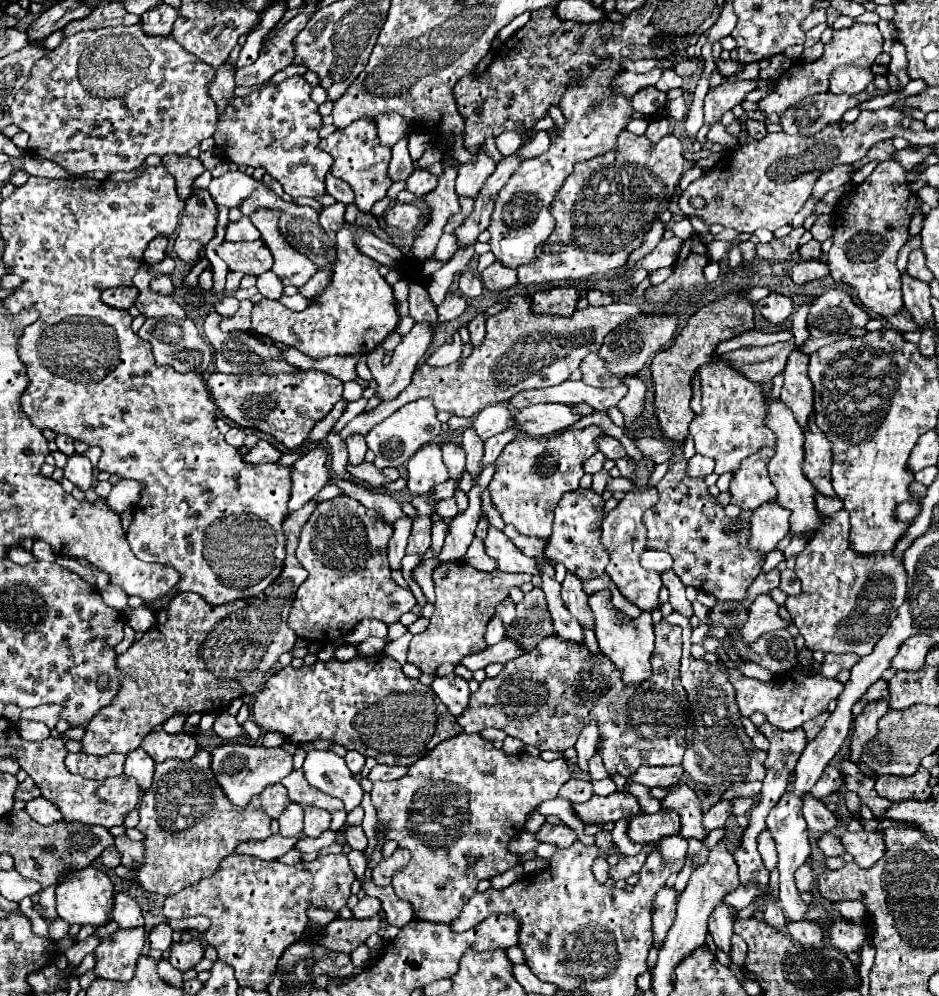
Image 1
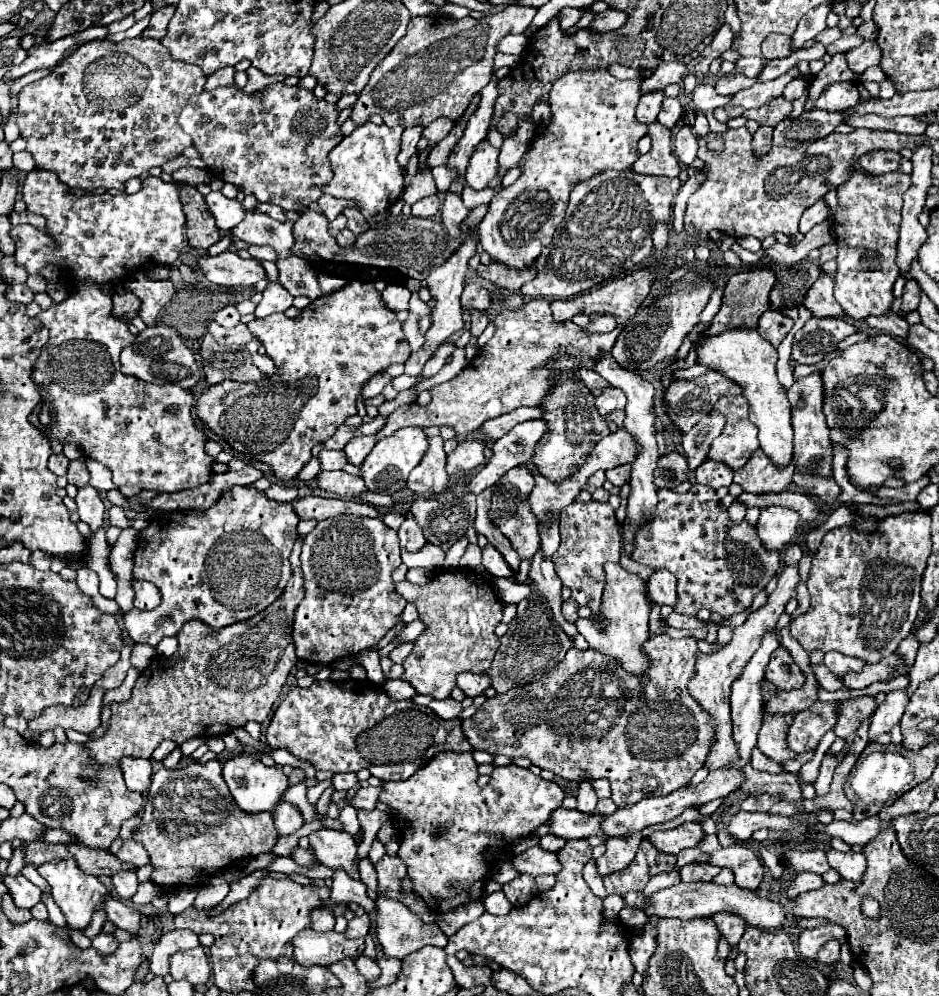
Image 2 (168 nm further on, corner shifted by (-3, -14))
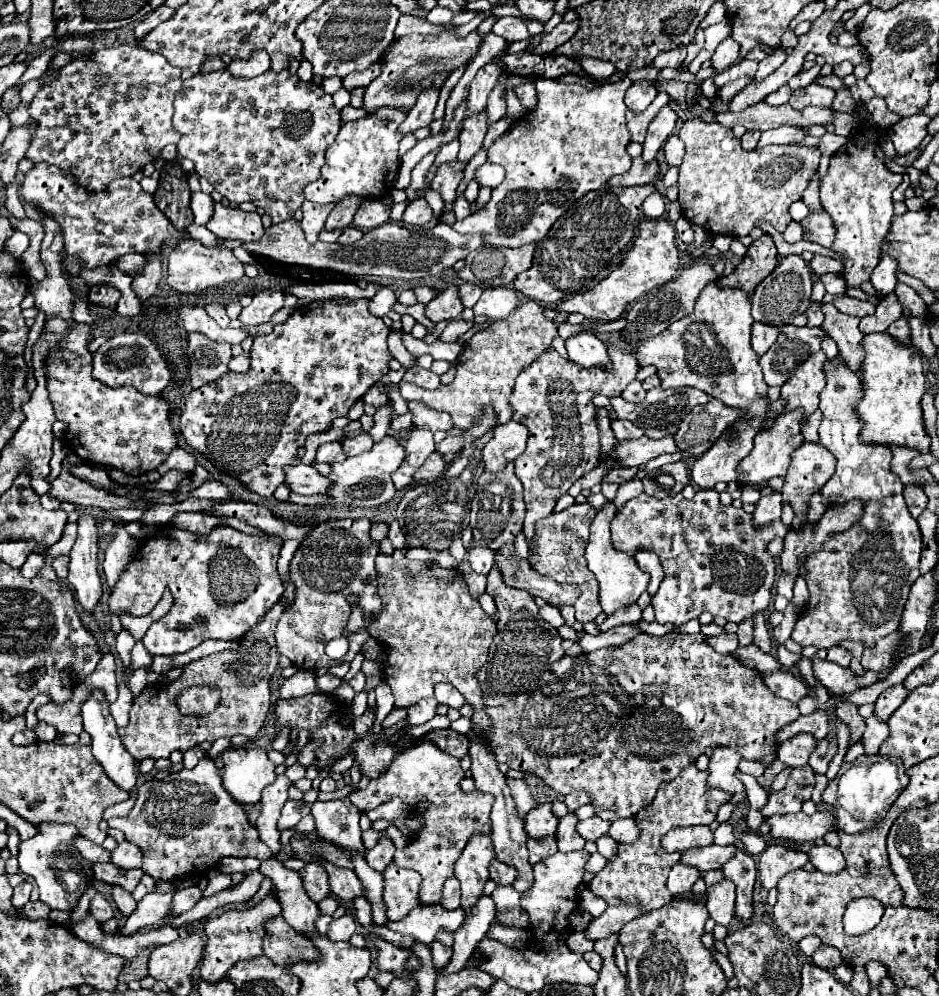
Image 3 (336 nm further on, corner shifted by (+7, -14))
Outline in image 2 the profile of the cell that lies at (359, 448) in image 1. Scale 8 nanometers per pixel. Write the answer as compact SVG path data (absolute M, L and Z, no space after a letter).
M358 436L358 438L352 438L344 446L344 452L348 456L348 462L354 464L354 466L360 466L364 462L364 458L372 452L374 444L376 444L376 438L374 436Z

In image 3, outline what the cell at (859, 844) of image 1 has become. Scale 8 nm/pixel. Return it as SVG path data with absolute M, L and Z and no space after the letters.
M828 844L812 846L808 856L810 862L816 866L816 870L824 874L840 874L840 870L844 870L844 856L840 854L838 848L832 848Z

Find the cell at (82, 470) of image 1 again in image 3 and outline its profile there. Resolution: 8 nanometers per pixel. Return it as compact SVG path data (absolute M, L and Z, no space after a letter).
M80 510L78 518L78 538L70 552L70 572L68 584L74 588L78 602L92 612L94 604L102 596L102 584L96 570L98 554L98 526L88 510Z

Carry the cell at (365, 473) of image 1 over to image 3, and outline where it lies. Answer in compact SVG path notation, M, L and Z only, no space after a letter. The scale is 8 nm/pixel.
M296 464L296 466L284 466L286 472L286 484L296 494L318 494L328 492L332 488L332 480L322 476L314 466Z

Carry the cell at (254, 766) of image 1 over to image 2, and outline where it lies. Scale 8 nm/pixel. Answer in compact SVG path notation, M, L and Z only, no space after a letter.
M248 754L248 756L234 756L224 762L222 766L222 776L230 788L230 794L234 796L236 804L244 812L264 812L264 810L274 810L280 802L280 796L288 788L288 778L282 770L278 768L268 768L260 762L260 758Z

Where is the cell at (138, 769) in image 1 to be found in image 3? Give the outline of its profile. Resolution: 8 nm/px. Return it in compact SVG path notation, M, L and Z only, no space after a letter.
M94 692L84 704L82 704L82 718L84 718L84 730L92 736L92 752L94 758L102 764L104 772L108 774L108 778L112 782L116 782L122 790L130 792L136 786L136 760L128 754L128 750L124 750L124 744L120 742L118 734L116 734L116 722L108 710L108 702L104 698L102 692Z

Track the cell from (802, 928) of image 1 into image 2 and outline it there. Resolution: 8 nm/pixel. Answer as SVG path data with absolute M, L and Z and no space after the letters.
M836 940L826 942L826 946L822 946L822 950L818 952L818 960L822 964L834 964L840 960L840 944Z

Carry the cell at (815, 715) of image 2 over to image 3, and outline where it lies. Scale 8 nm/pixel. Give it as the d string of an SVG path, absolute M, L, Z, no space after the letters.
M798 734L796 738L788 738L788 742L782 742L778 746L778 758L790 768L804 766L814 746L816 746L816 738L812 738L812 734Z

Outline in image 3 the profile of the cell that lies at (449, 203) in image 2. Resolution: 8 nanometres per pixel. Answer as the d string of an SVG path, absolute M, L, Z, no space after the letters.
M458 160L452 164L444 164L436 170L436 176L432 180L432 190L436 190L442 196L444 212L452 210L452 204L456 198L456 188L462 180L462 170L464 170L464 164L460 164Z

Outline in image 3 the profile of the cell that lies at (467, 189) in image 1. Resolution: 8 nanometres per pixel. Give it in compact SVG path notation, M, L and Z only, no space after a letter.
M476 114L468 120L464 120L464 128L460 132L460 154L458 160L462 164L466 164L470 158L474 158L478 154L478 150L482 148L482 140L486 136L486 114Z

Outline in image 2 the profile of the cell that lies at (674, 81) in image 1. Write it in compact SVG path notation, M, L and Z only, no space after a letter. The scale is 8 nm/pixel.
M664 98L664 104L662 104L662 110L658 114L658 122L662 126L666 126L668 130L672 130L676 126L676 122L680 120L680 114L682 114L682 106L680 106L680 100L678 98Z

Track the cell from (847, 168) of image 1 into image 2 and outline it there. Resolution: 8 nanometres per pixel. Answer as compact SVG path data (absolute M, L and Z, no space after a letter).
M820 200L820 202L816 202L814 206L810 206L810 208L802 214L802 218L800 218L800 228L798 228L798 230L800 230L802 234L806 234L810 228L814 228L814 226L820 224L820 222L824 222L826 216L828 216L828 208L826 208L824 200Z

